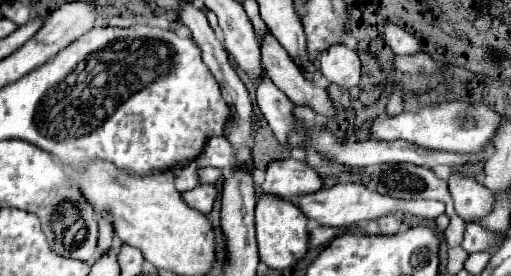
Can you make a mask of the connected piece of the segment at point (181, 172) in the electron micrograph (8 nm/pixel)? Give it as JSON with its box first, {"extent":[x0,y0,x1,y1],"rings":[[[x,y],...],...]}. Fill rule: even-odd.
{"extent":[173,161,197,193],"rings":[[[189,161],[189,165],[177,165],[177,169],[173,169],[173,173],[177,173],[177,191],[185,193],[191,191],[197,185],[197,163]]]}

